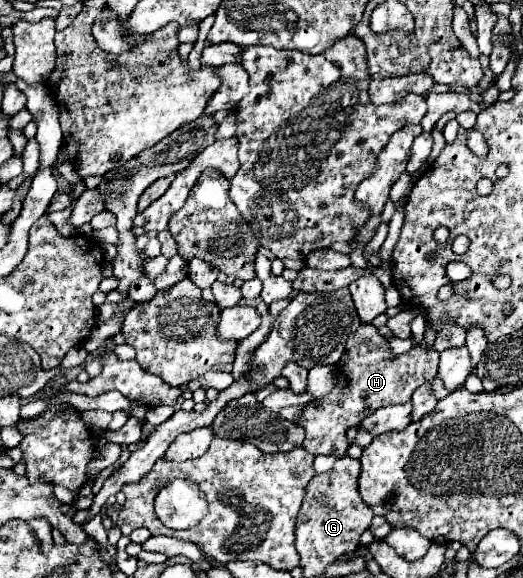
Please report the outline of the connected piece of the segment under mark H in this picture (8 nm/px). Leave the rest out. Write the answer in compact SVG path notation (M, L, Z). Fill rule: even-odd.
M360 325L360 329L348 339L346 349L350 353L350 361L342 371L346 375L346 385L336 385L318 403L304 407L302 419L298 421L298 425L306 429L304 449L312 455L334 455L334 457L346 455L348 427L358 427L362 417L380 407L408 403L412 393L420 385L436 377L438 353L434 349L424 349L416 345L408 353L392 357L388 347L384 345L382 335L372 325Z

